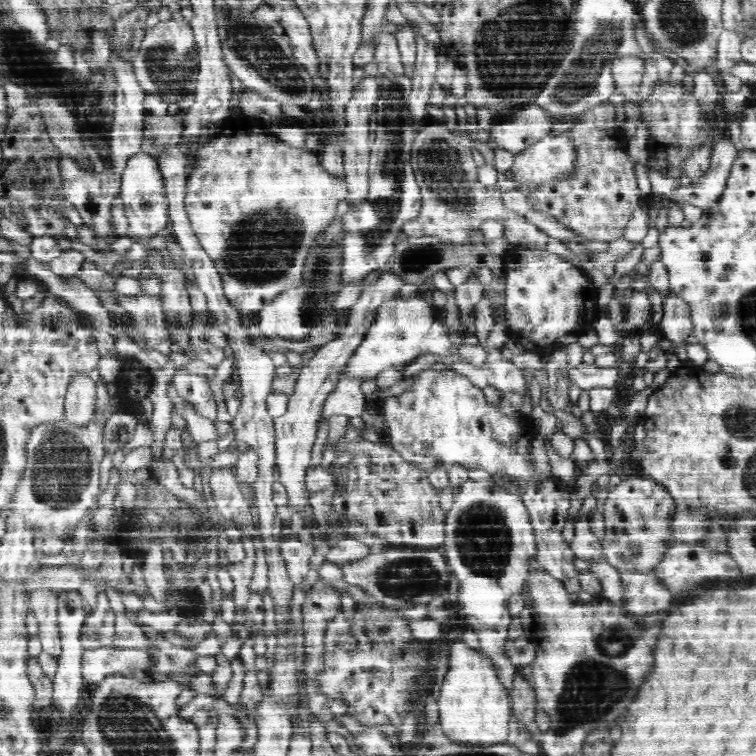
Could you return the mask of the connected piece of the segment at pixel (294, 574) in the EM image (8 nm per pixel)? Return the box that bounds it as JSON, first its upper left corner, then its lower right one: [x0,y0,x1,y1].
[280,535,314,584]

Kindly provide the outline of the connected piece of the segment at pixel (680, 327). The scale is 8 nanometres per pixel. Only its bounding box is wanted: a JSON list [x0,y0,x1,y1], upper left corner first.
[658,293,692,363]

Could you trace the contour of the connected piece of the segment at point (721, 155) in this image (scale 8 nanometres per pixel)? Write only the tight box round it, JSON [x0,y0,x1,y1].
[669,138,738,211]

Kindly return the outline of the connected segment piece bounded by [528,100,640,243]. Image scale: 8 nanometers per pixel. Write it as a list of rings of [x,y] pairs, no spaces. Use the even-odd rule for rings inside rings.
[[[606,100],[606,102],[596,104],[594,108],[586,110],[578,118],[574,128],[568,128],[563,136],[570,141],[570,146],[576,148],[574,164],[572,164],[570,172],[566,172],[562,176],[556,176],[556,178],[552,178],[548,182],[540,182],[540,184],[536,182],[536,188],[528,190],[530,208],[548,214],[552,220],[562,224],[564,228],[578,234],[580,240],[597,240],[609,243],[620,238],[624,234],[624,228],[629,223],[633,212],[640,204],[640,188],[638,180],[636,180],[636,170],[634,170],[638,164],[630,160],[630,154],[626,148],[628,136],[624,134],[624,130],[616,122],[614,104],[610,104]]]

